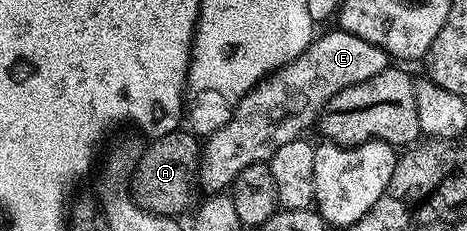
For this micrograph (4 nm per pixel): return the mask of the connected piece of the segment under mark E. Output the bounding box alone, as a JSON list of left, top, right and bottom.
[201,30,389,194]

